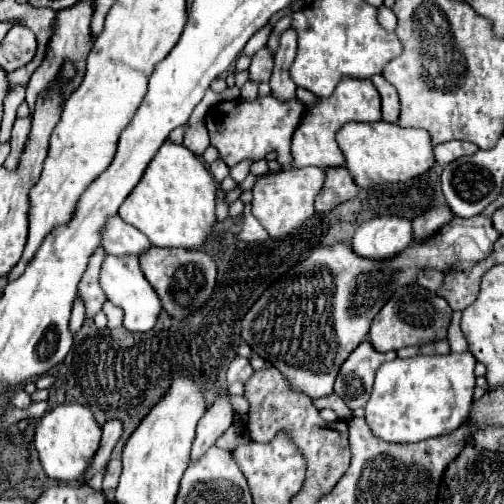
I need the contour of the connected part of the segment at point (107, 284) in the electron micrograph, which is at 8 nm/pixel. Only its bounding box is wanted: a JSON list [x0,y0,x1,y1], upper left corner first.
[100,255,162,331]

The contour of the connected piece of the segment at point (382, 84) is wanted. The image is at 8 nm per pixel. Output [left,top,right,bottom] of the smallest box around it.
[372,75,400,123]

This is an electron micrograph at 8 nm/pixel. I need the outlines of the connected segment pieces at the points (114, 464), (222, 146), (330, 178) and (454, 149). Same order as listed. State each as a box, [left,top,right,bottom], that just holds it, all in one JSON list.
[[102,459,122,491],[206,95,304,167],[316,167,358,213],[434,140,478,165]]

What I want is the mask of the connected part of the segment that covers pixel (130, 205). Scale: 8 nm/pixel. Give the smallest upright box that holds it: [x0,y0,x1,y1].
[118,139,216,249]

